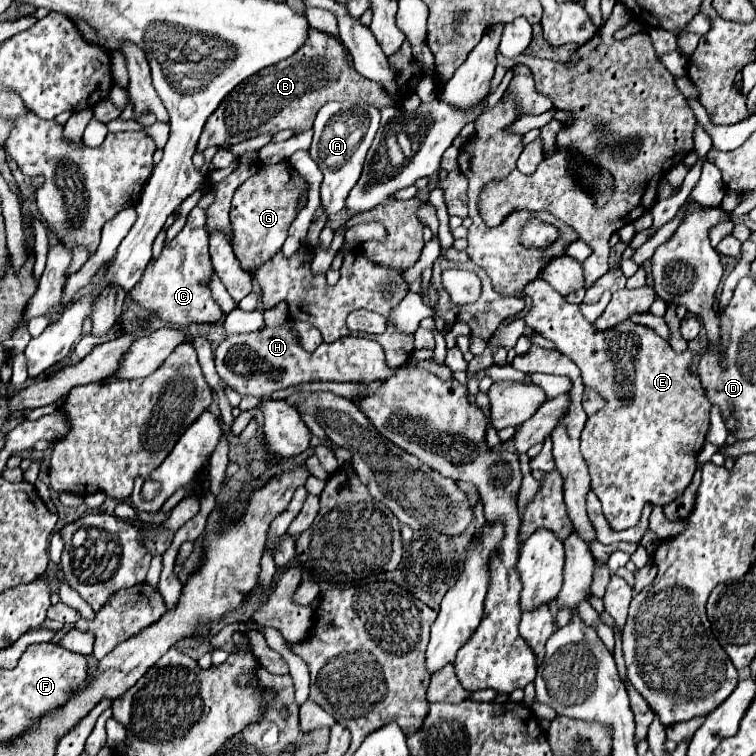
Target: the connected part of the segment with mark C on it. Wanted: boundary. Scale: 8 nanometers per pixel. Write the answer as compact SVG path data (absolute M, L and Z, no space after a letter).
M195 207L185 227L179 235L163 247L161 257L147 265L141 281L131 289L131 299L137 301L141 307L151 309L169 325L187 327L189 323L213 323L217 321L223 311L213 301L209 291L209 279L213 275L213 265L209 257L209 243L207 243L207 213L201 207Z

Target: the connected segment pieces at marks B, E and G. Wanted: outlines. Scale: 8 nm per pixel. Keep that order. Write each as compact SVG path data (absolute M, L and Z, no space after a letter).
M311 29L309 43L295 55L251 75L251 79L245 79L227 95L227 99L223 99L219 109L205 123L197 151L201 153L209 145L223 147L241 143L257 135L275 135L283 129L291 129L293 133L309 131L317 111L327 101L365 101L377 109L395 105L379 83L363 79L353 65L347 65L347 53L349 51L335 35Z
M533 279L531 283L527 283L523 293L533 299L533 307L525 315L527 327L535 327L539 335L553 341L563 355L573 359L581 369L583 383L607 401L601 411L587 419L581 433L581 453L591 473L591 489L603 505L607 523L617 531L629 529L639 521L645 503L667 505L675 497L679 497L691 483L697 469L697 455L709 431L711 403L707 403L707 395L703 395L699 377L691 371L695 355L691 349L677 353L669 345L669 341L659 337L651 327L645 325L633 327L633 331L623 333L595 331L593 327L585 327L585 317L581 315L579 307L567 303L543 279Z
M287 161L275 165L259 165L255 177L247 179L233 195L231 203L231 229L233 229L233 251L245 271L261 267L267 259L281 251L289 227L299 213L297 205L301 195L309 193L309 183L293 169Z

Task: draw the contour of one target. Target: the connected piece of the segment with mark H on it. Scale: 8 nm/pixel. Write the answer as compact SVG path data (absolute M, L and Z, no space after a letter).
M285 321L277 327L265 327L253 333L243 333L243 335L231 335L225 341L221 341L221 345L215 351L215 367L219 377L233 387L241 397L253 395L253 397L269 397L281 389L293 387L293 385L301 385L301 383L313 383L313 381L335 381L335 383L371 383L371 381L385 381L391 375L395 375L397 369L387 367L383 349L379 347L379 343L375 339L367 339L367 337L343 337L337 339L333 343L321 343L313 353L305 351L301 347L299 335L293 329L293 321Z

